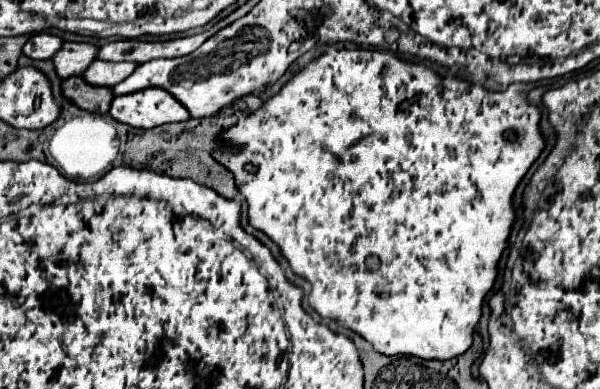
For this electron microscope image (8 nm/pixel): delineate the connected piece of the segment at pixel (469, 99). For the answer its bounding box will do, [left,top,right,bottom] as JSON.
[215,49,545,361]

